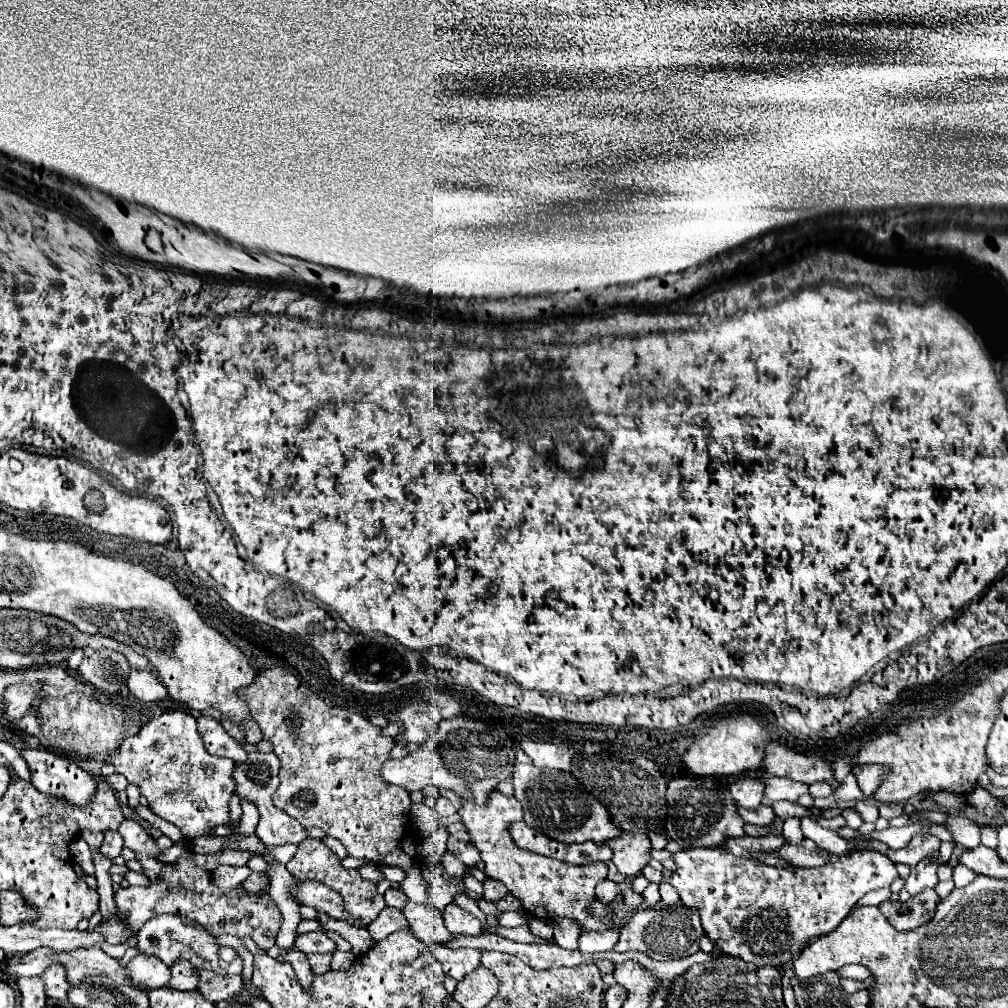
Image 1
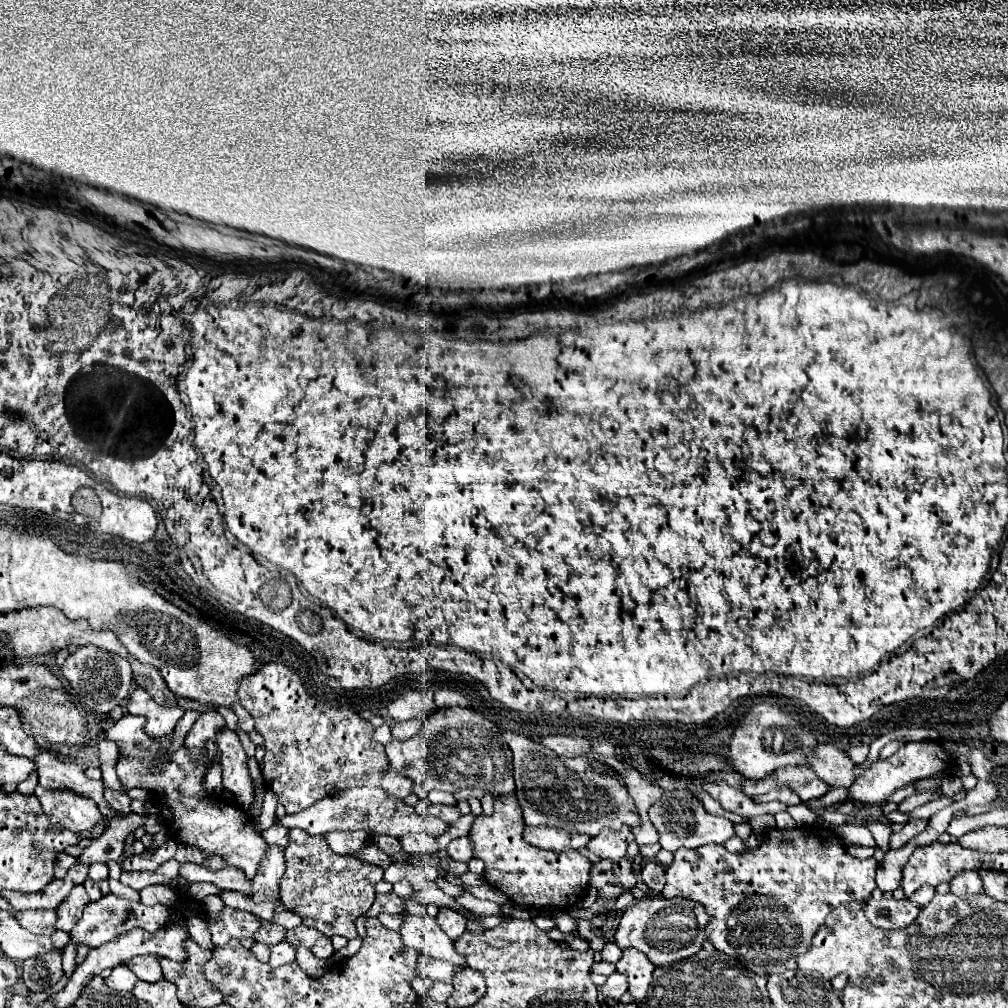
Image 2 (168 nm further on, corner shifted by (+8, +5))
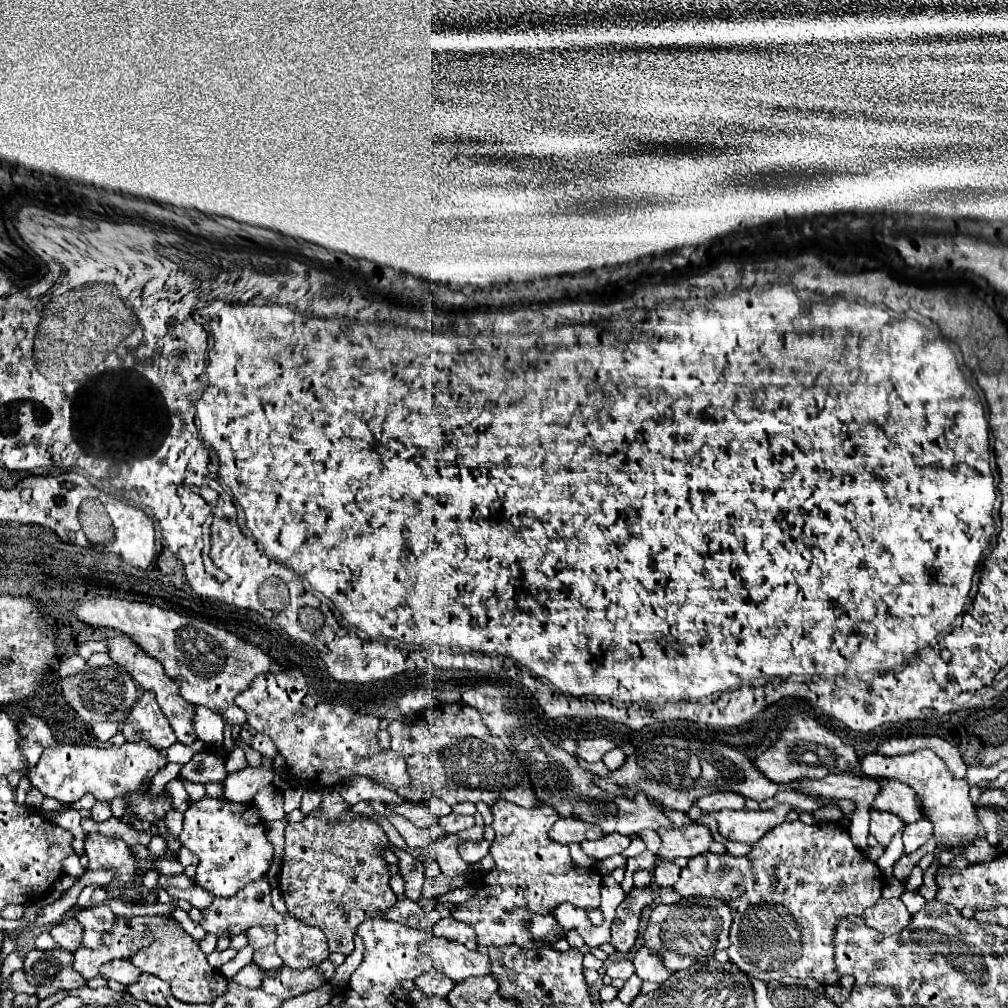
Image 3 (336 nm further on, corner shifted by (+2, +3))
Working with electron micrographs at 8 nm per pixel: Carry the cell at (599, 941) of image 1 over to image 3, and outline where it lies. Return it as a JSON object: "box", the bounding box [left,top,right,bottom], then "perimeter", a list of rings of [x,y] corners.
{"box":[606,960,634,980],"perimeter":[[[620,960],[620,962],[612,962],[610,966],[606,966],[606,974],[610,978],[620,978],[620,980],[628,980],[634,974],[634,966],[630,960]]]}

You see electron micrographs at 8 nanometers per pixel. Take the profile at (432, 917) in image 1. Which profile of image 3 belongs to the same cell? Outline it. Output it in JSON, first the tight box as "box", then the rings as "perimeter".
{"box":[426,936,492,984],"perimeter":[[[432,936],[426,942],[426,952],[432,956],[434,968],[440,970],[444,976],[452,978],[454,984],[460,984],[472,976],[492,974],[490,958],[486,954],[470,952],[458,942]]]}

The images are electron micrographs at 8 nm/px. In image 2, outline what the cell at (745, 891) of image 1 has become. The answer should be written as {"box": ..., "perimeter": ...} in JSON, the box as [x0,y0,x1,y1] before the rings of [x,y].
{"box":[662,828,878,974],"perimeter":[[[794,828],[794,830],[772,830],[763,840],[762,846],[758,846],[756,850],[752,852],[744,852],[744,854],[732,854],[728,852],[724,846],[720,844],[706,844],[704,848],[678,848],[674,852],[674,860],[672,864],[668,866],[666,870],[666,886],[662,890],[662,896],[664,898],[676,898],[676,896],[682,896],[682,898],[688,898],[688,900],[696,900],[700,902],[704,908],[706,908],[706,914],[710,916],[708,924],[706,924],[706,940],[720,952],[740,960],[742,964],[746,964],[746,968],[750,972],[756,972],[756,974],[774,974],[774,972],[782,972],[786,968],[796,968],[796,958],[800,954],[806,952],[810,940],[814,938],[814,934],[820,930],[820,926],[824,924],[824,918],[832,912],[832,908],[840,906],[842,902],[848,902],[848,900],[864,900],[864,898],[870,898],[872,890],[876,888],[876,882],[874,882],[874,876],[876,876],[876,868],[878,868],[878,862],[874,858],[868,858],[868,860],[860,860],[860,858],[854,858],[850,856],[842,844],[830,844],[826,846],[826,832],[824,830],[816,830],[816,828]]]}

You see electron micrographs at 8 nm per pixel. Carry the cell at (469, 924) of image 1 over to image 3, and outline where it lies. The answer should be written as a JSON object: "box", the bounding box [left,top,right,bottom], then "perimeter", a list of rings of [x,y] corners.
{"box":[432,918,478,950],"perimeter":[[[442,918],[434,924],[434,930],[432,930],[436,936],[440,938],[446,938],[446,940],[454,940],[454,942],[460,942],[464,944],[468,950],[476,950],[478,944],[476,944],[476,932],[472,926],[464,924],[464,922],[458,922],[454,918]]]}

